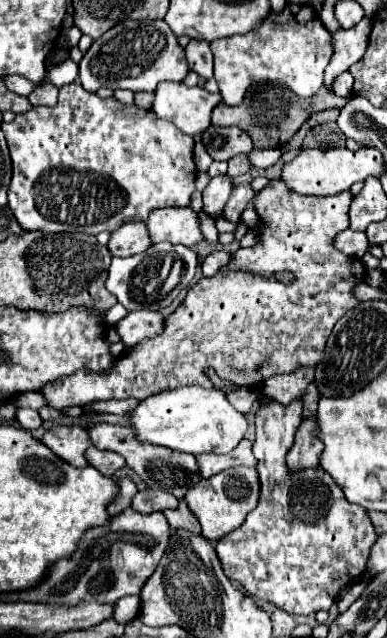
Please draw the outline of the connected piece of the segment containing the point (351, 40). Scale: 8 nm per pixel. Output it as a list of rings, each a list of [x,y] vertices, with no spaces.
[[[363,18],[357,26],[349,28],[349,30],[339,30],[333,34],[333,46],[335,46],[335,54],[325,70],[325,88],[333,92],[333,74],[343,74],[345,70],[349,70],[351,64],[359,62],[361,56],[367,50],[367,42],[369,42],[369,34],[371,34],[371,18]]]

